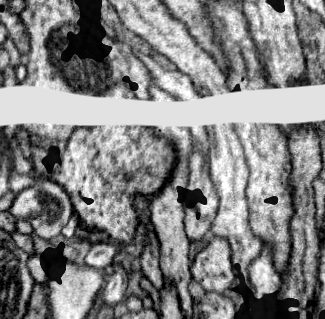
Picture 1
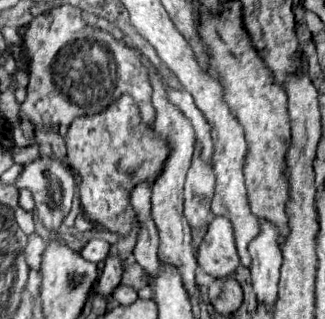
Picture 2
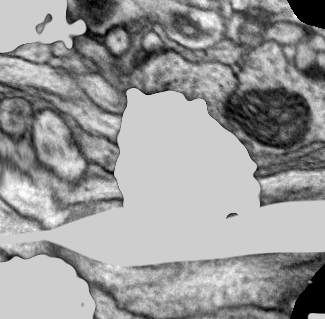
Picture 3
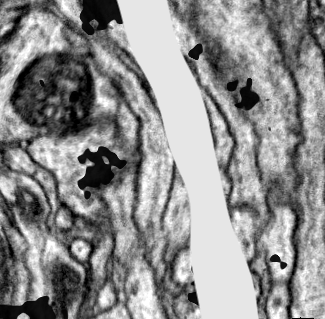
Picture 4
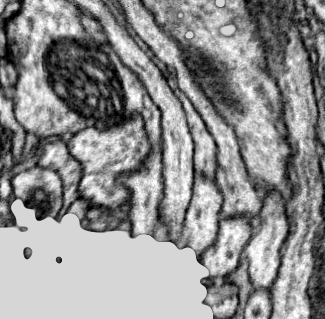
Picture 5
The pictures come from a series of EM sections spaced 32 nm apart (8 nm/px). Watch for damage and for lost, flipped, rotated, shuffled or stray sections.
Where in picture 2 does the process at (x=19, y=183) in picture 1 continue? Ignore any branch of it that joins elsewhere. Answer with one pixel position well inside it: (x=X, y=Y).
(x=22, y=156)

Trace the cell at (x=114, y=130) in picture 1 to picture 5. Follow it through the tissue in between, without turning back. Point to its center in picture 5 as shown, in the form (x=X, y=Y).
(x=111, y=152)

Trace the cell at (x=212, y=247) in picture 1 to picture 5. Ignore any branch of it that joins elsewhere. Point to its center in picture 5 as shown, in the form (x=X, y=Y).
(x=221, y=260)

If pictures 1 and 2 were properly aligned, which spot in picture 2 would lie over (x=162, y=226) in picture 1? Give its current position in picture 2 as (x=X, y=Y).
(x=161, y=217)

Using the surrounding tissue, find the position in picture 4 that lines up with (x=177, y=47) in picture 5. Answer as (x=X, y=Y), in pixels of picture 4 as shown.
(x=195, y=37)

